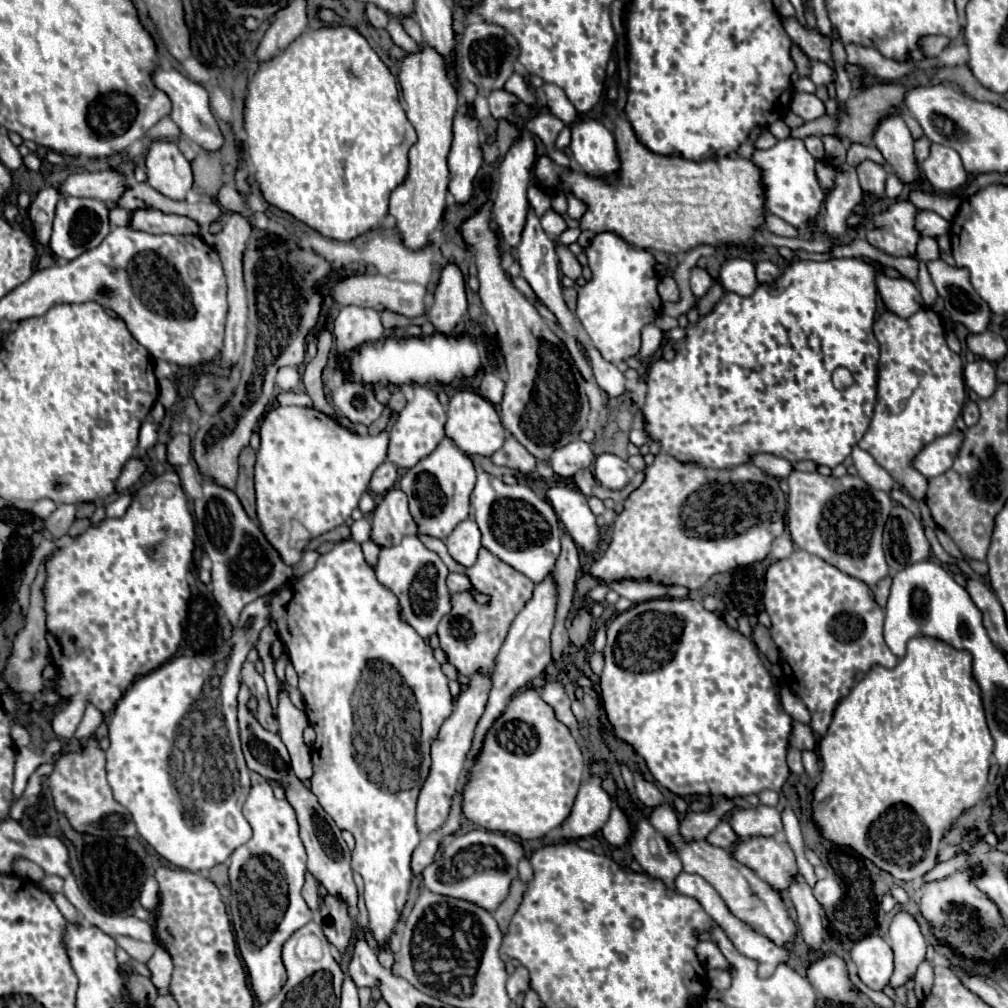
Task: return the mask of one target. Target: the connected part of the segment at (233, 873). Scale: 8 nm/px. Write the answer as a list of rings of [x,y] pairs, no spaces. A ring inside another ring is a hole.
[[[268,781],[254,785],[250,789],[248,799],[244,803],[244,817],[254,833],[250,841],[240,845],[230,855],[230,887],[232,887],[230,909],[232,909],[236,941],[250,975],[250,983],[252,983],[250,987],[254,999],[260,1005],[264,1005],[282,989],[286,981],[286,969],[280,957],[282,945],[294,931],[298,931],[312,919],[312,911],[304,905],[304,899],[300,895],[304,885],[304,873],[306,873],[306,853],[298,837],[298,821],[294,809],[288,805],[286,799],[274,797]],[[250,859],[270,861],[274,865],[270,867],[264,865],[264,869],[258,873],[254,869],[254,879],[242,881],[246,873],[244,867]]]

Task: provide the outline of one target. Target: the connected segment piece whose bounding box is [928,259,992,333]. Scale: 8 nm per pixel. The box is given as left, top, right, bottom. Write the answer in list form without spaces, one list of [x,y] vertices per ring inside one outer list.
[[[934,259],[928,261],[928,271],[938,295],[944,299],[946,311],[950,313],[948,321],[960,323],[972,333],[986,331],[992,319],[992,311],[974,291],[968,269],[956,265],[952,267],[942,259]]]

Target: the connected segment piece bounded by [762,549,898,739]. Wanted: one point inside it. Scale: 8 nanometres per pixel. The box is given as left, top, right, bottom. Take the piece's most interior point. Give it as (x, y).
(828, 629)

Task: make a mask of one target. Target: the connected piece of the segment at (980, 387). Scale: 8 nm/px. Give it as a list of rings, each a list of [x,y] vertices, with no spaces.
[[[978,358],[964,366],[964,381],[980,399],[990,397],[996,391],[996,371],[986,359]]]

